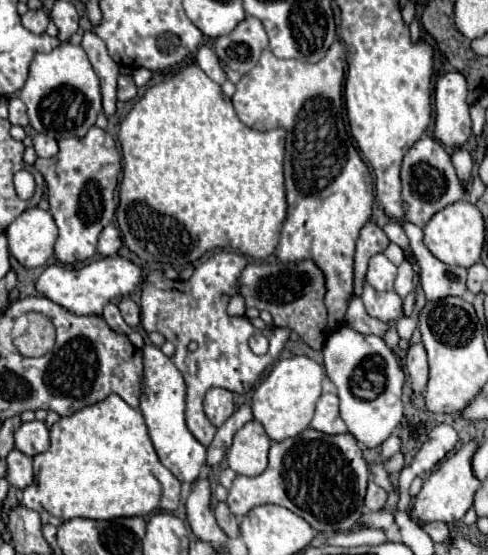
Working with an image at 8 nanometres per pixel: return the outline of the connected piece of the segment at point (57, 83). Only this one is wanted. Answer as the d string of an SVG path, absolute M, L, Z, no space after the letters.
M61 43L51 53L37 53L29 65L29 77L19 92L27 105L29 123L37 133L59 139L83 137L101 113L99 79L81 45Z

